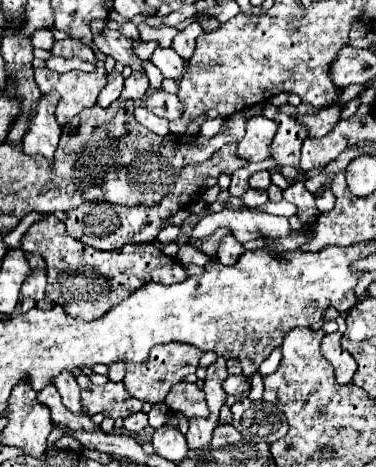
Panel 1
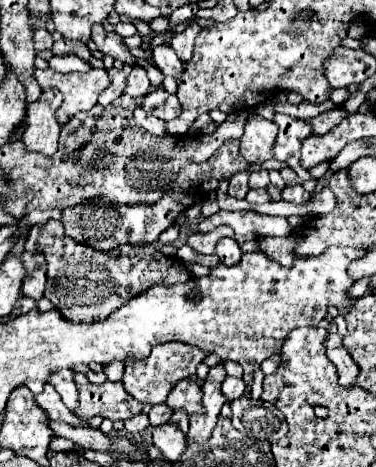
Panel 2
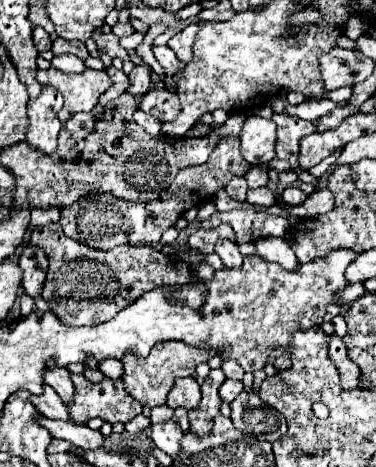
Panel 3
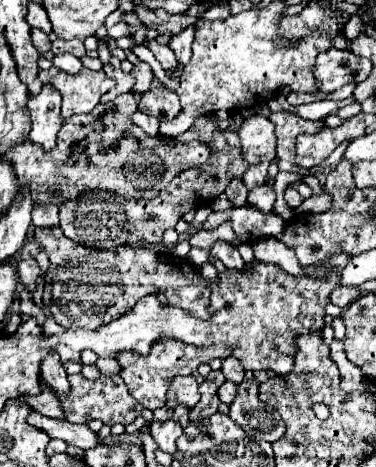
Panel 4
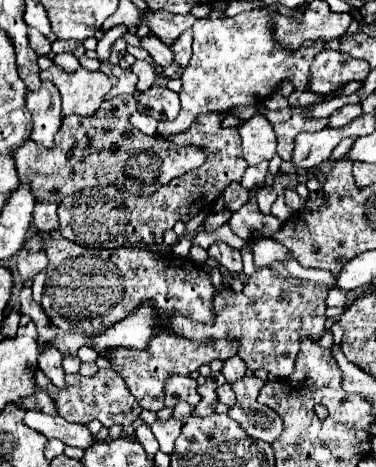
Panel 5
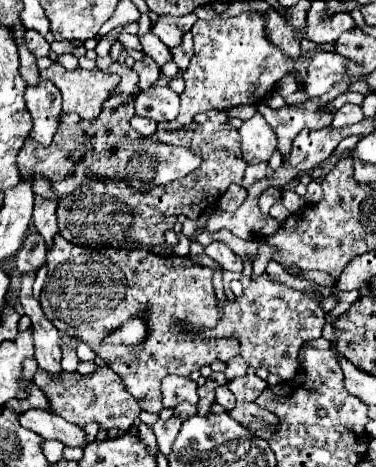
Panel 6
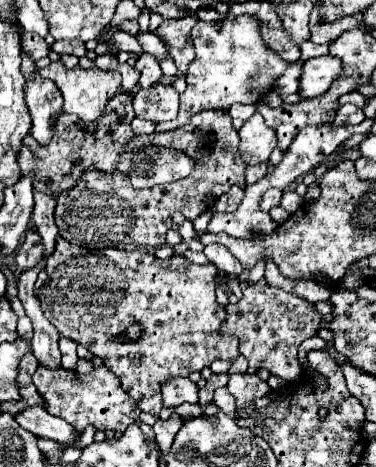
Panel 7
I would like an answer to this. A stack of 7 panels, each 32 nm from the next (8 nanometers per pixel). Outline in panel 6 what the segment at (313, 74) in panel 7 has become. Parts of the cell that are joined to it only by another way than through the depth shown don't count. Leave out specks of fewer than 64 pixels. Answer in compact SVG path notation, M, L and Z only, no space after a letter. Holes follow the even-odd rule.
M332 52L316 54L306 66L302 92L310 98L322 96L332 84L336 84L336 80L340 80L340 76L344 76L346 70L348 68L344 68L344 60L340 60L340 56L332 56Z

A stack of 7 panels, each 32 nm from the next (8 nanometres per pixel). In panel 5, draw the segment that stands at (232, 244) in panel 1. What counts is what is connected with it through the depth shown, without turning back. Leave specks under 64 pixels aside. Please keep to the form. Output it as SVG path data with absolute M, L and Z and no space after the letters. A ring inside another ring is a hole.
M214 242L206 252L208 252L210 258L214 258L226 270L230 270L230 272L242 272L242 256L240 256L240 252L232 250L228 244Z

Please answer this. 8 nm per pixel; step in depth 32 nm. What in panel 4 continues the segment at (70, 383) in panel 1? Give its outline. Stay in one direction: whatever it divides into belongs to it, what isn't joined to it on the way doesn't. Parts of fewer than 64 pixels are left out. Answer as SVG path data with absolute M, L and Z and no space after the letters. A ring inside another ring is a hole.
M50 352L50 354L42 360L40 372L42 372L42 376L46 378L46 382L48 382L54 390L66 392L66 386L68 386L68 382L66 382L66 370L64 370L62 360L60 360L60 356L58 356L56 352Z

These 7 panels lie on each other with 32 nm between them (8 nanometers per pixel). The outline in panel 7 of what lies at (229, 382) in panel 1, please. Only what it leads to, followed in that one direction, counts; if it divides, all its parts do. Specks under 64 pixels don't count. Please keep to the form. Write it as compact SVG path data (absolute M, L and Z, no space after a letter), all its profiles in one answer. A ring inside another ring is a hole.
M218 388L214 392L214 400L212 400L220 412L232 416L236 412L236 404L234 404L234 396L228 392L228 388Z

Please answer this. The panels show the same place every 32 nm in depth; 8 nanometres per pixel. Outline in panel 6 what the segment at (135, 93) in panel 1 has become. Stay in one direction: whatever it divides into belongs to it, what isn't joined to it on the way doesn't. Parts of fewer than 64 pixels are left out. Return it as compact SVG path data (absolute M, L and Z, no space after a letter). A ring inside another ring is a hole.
M144 56L142 60L138 60L134 64L134 70L138 72L140 76L140 82L138 82L138 88L144 90L144 88L150 88L158 78L160 78L160 66L150 58L150 56Z

